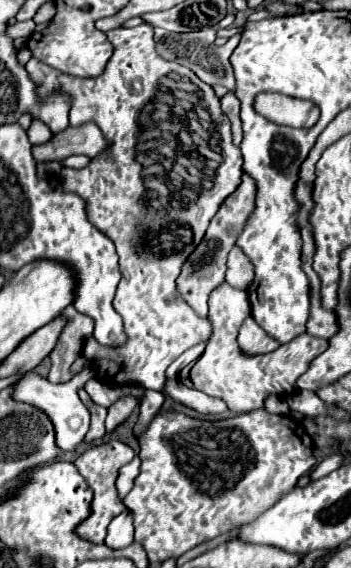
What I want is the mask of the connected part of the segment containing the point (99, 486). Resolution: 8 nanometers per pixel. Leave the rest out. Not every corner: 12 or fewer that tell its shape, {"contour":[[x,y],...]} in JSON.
{"contour":[[119,439],[87,449],[75,467],[93,489],[81,539],[103,543],[125,505],[115,491],[135,449]]}

